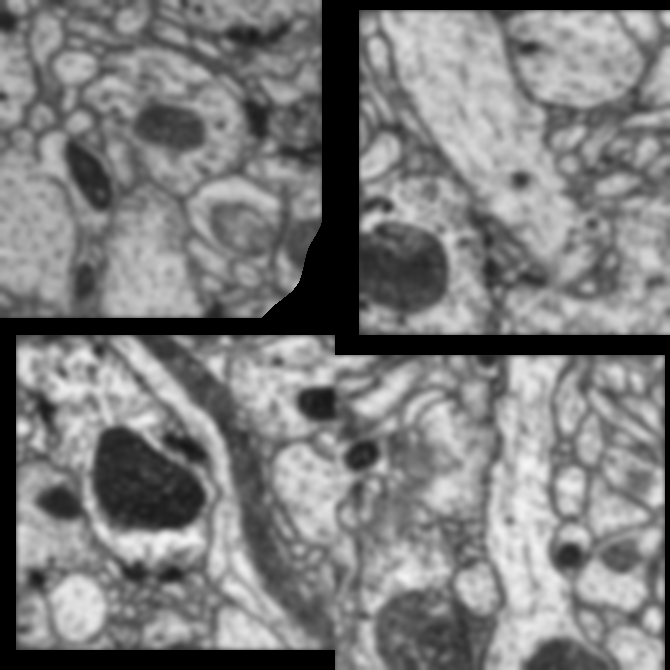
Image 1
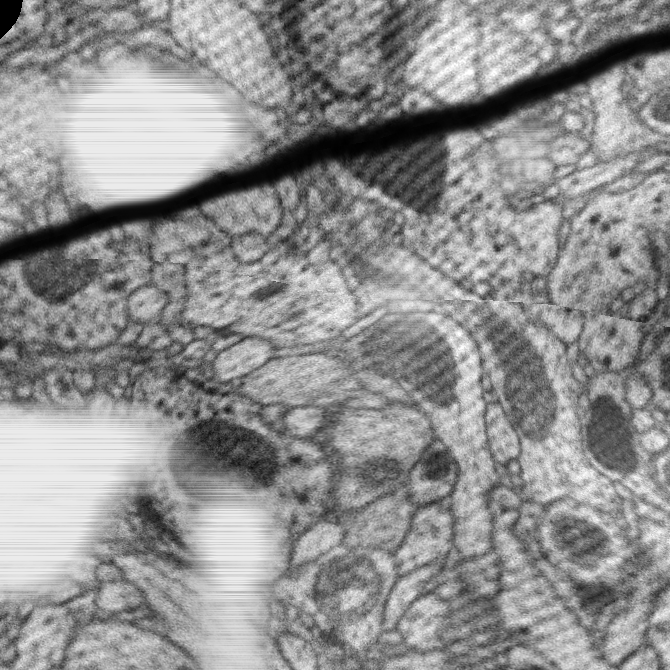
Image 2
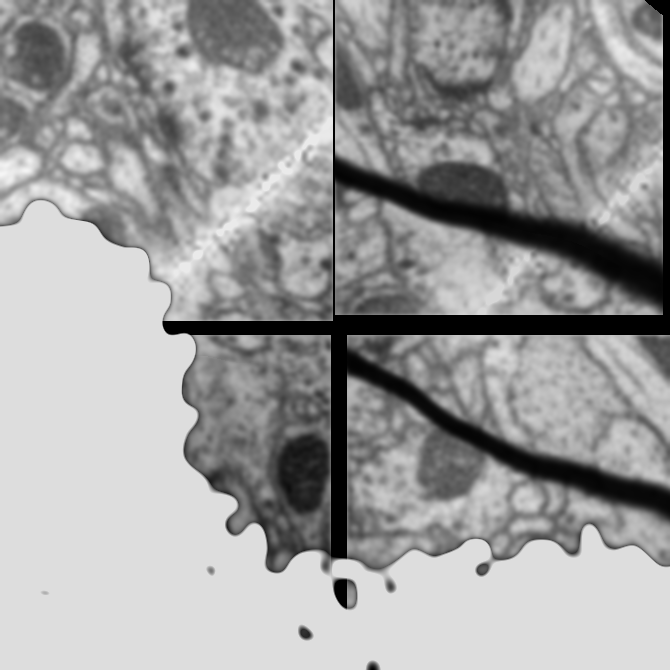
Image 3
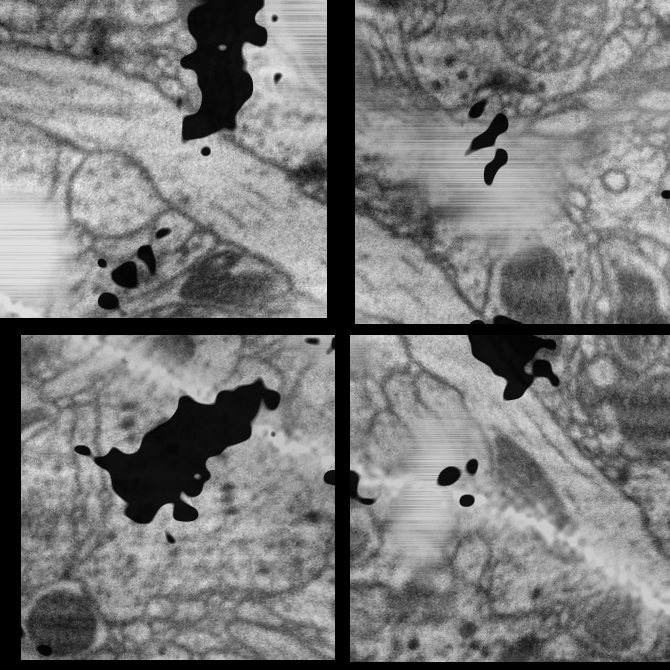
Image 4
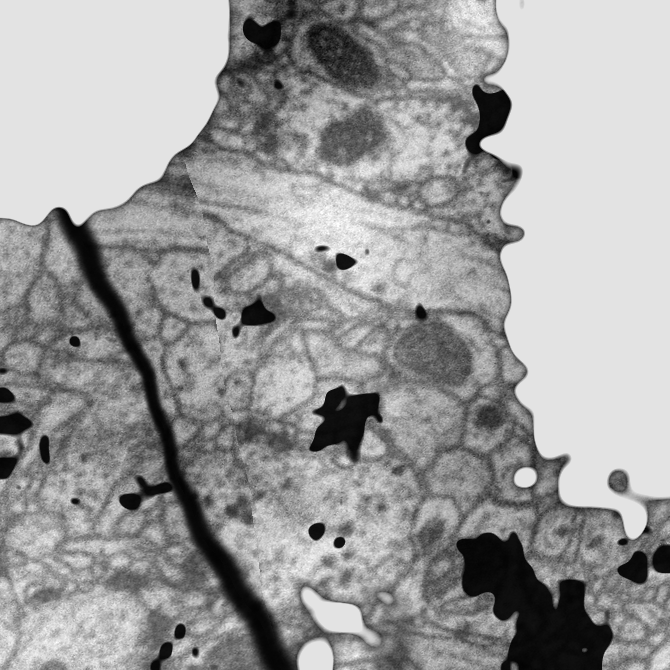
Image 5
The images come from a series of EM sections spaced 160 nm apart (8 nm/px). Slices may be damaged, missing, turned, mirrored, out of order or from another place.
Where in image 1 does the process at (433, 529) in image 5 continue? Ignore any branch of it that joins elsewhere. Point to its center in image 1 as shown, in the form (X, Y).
(383, 150)

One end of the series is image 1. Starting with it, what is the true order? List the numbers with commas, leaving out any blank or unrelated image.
1, 2, 3, 5, 4

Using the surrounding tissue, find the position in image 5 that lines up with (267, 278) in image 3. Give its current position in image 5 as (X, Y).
(490, 659)

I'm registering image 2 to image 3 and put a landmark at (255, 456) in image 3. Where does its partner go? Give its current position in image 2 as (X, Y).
(572, 451)

